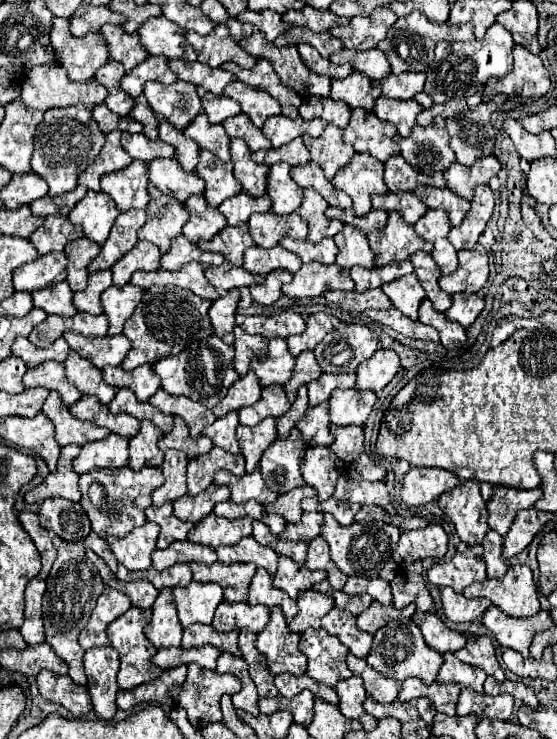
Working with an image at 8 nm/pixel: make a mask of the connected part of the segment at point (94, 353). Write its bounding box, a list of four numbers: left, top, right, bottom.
[63,333,129,369]

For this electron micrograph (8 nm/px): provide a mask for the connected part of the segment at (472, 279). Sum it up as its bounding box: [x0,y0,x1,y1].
[439,245,489,295]

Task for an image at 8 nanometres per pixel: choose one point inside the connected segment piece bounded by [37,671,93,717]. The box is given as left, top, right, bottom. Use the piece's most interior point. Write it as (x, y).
(60, 689)

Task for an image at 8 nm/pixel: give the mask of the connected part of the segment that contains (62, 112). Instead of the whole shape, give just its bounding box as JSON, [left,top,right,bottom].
[31,105,105,197]

